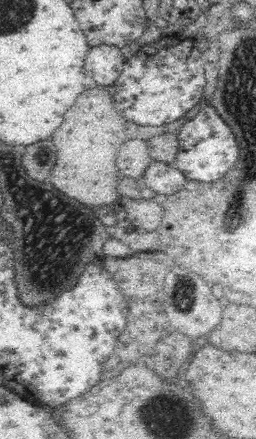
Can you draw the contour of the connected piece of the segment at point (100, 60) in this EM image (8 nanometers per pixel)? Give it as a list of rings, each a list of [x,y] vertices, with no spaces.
[[[102,43],[89,47],[84,60],[84,69],[89,79],[100,85],[112,85],[124,65],[120,47]]]

